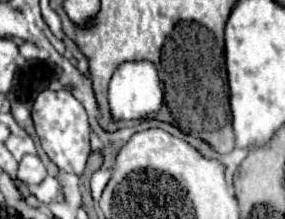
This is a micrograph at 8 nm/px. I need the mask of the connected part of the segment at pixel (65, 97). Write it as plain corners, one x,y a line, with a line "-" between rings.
43,90
33,102
31,116
33,116
33,124
45,154
59,166
59,170
79,176
85,170
87,156
91,152
91,146
89,146
91,130
89,130
87,112
83,104
69,90
57,90
57,92

